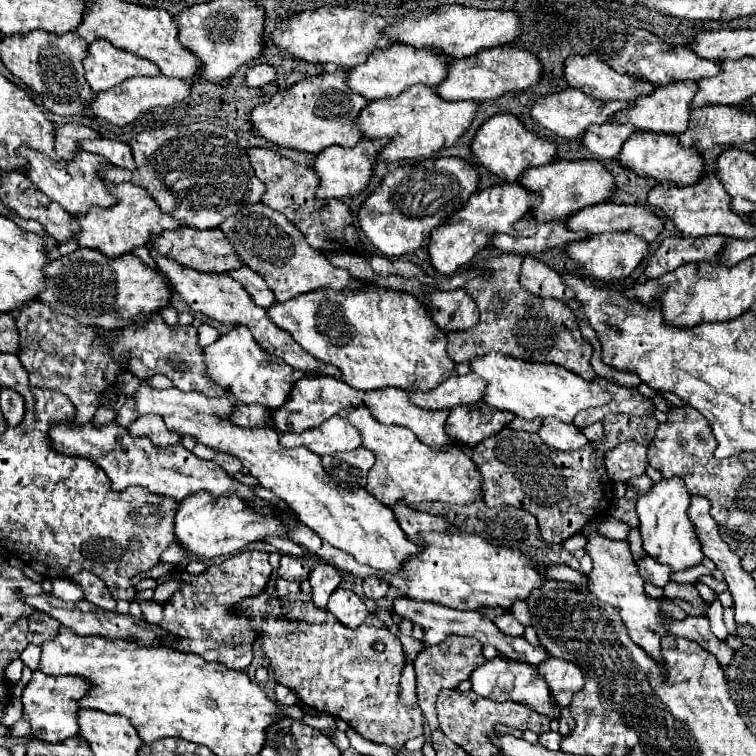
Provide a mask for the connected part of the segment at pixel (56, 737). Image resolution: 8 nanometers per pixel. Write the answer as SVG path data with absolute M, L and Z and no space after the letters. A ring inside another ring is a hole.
M41 671L33 673L33 679L23 691L23 717L31 723L33 737L43 739L47 743L61 743L69 737L75 737L79 733L77 725L77 713L79 713L79 701L87 695L91 689L91 683L83 677L49 677Z

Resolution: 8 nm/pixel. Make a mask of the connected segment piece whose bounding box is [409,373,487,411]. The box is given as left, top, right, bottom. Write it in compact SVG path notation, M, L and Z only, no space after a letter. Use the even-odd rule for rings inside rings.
M469 373L469 375L455 375L447 381L443 381L439 387L419 393L419 391L409 391L409 397L413 399L415 405L421 409L453 409L459 405L471 405L483 399L487 383L479 379L479 375Z

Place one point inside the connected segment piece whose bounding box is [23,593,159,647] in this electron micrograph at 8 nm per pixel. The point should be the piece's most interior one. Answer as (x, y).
(84, 618)

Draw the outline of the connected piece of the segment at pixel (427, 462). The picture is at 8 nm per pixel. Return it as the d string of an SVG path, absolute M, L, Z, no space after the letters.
M363 407L355 411L343 411L345 419L351 419L359 427L363 437L363 447L369 449L377 461L369 469L365 491L379 499L385 507L393 509L397 503L413 507L419 501L441 501L449 505L471 505L481 497L481 475L477 465L461 449L451 447L447 451L435 451L419 443L413 431L407 427L387 427L375 423Z

